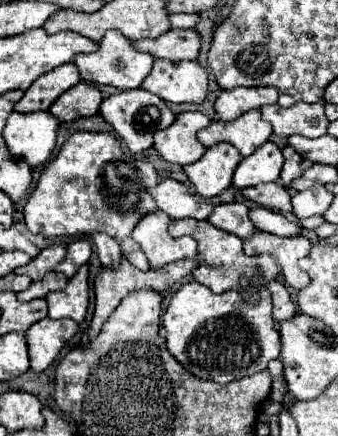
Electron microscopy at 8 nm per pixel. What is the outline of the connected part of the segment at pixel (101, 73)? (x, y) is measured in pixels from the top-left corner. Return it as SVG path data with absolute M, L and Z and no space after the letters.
M108 31L102 41L98 41L98 49L94 53L78 53L74 57L74 65L78 67L82 81L112 85L116 89L138 89L142 79L150 73L154 57L150 53L140 53L132 47L132 43L118 31Z

